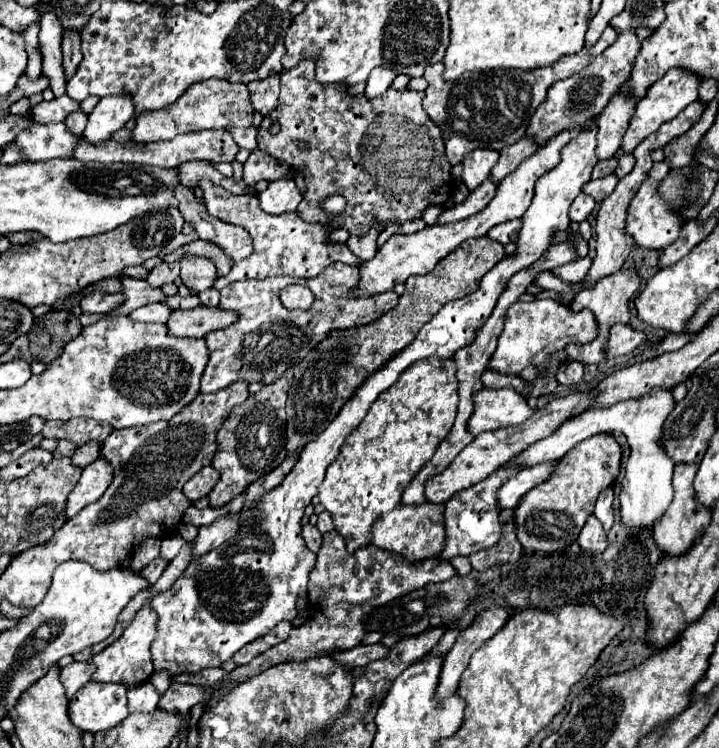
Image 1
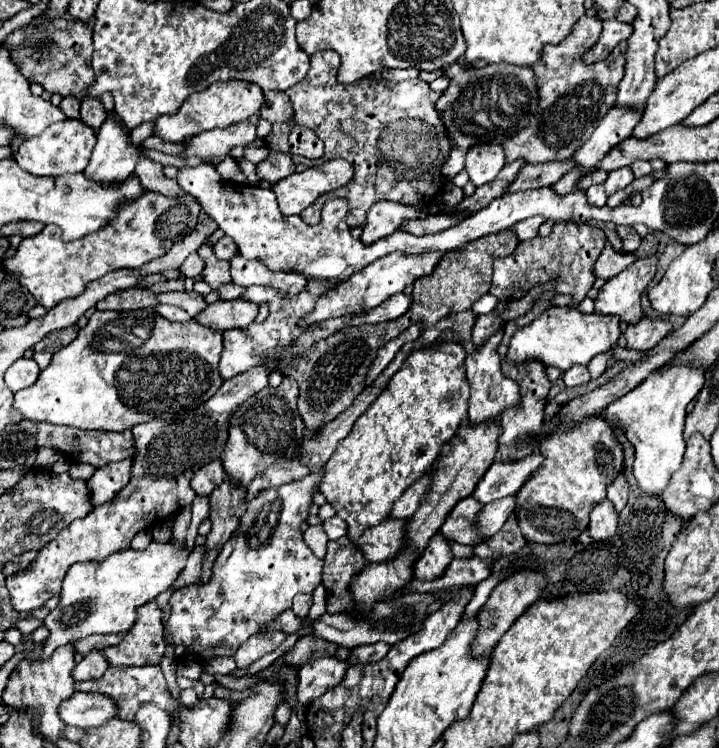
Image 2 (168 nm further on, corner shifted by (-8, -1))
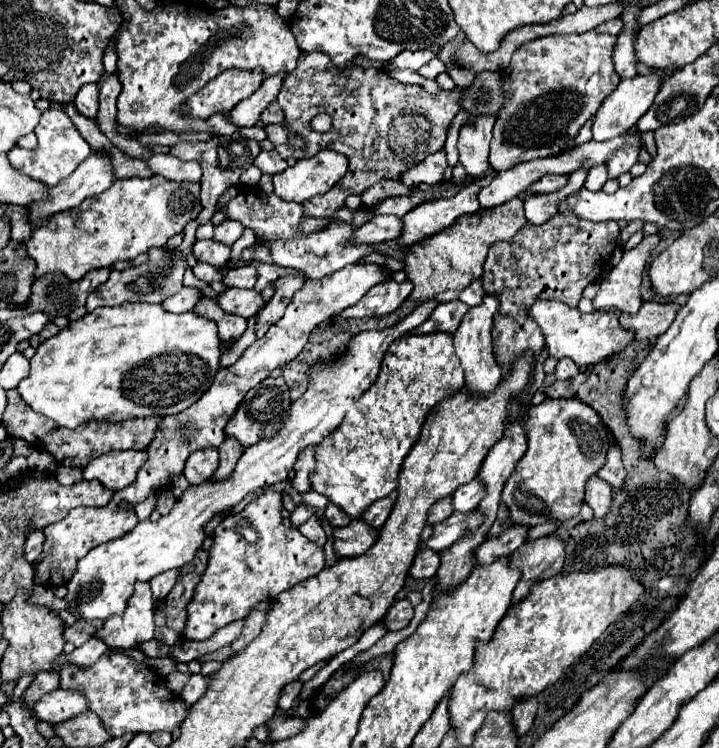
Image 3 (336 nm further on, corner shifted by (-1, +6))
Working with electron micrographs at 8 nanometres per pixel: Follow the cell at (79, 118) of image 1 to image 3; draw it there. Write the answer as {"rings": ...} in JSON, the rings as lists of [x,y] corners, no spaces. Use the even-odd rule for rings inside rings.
{"rings":[[[89,83],[85,87],[79,89],[77,99],[75,99],[75,107],[81,115],[95,119],[97,117],[97,109],[99,109],[99,89],[95,83]]]}

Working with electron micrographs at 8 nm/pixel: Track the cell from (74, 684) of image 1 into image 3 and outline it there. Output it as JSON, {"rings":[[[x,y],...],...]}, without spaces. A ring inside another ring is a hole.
{"rings":[[[93,637],[85,645],[77,647],[73,653],[69,653],[67,659],[73,661],[75,665],[79,665],[79,667],[91,667],[107,651],[109,651],[109,647],[99,637]]]}

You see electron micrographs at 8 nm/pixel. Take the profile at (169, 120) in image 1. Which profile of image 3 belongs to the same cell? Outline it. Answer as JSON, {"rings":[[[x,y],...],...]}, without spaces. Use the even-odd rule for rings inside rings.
{"rings":[[[227,69],[211,79],[185,105],[191,117],[209,119],[219,111],[231,111],[239,101],[251,97],[261,87],[263,79],[265,73],[261,73],[261,69]]]}

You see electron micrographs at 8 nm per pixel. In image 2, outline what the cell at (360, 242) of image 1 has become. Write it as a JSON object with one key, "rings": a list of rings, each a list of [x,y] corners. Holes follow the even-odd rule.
{"rings":[[[388,200],[376,202],[368,212],[368,224],[364,226],[364,234],[360,240],[362,244],[374,244],[376,240],[396,232],[404,220],[424,218],[426,214],[428,212],[424,206],[404,206]]]}

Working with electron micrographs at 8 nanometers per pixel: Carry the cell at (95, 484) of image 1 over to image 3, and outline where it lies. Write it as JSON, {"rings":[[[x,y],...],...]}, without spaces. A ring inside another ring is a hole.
{"rings":[[[111,451],[93,459],[83,469],[83,479],[99,479],[107,489],[123,489],[135,481],[139,467],[147,461],[147,451]]]}

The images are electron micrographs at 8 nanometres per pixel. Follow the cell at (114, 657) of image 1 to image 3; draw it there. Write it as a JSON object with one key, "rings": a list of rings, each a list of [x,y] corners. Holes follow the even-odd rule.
{"rings":[[[137,581],[135,593],[123,615],[109,617],[97,631],[97,637],[107,643],[107,647],[135,649],[139,643],[153,639],[153,595],[149,583]]]}

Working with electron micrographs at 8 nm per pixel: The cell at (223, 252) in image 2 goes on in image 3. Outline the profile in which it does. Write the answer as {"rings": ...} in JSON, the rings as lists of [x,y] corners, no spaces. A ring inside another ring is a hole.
{"rings":[[[223,221],[223,223],[219,223],[217,227],[215,227],[215,235],[213,235],[213,239],[215,241],[219,241],[219,243],[223,243],[223,245],[227,245],[227,247],[231,247],[239,237],[241,237],[241,233],[243,233],[243,225],[239,223],[239,221]]]}

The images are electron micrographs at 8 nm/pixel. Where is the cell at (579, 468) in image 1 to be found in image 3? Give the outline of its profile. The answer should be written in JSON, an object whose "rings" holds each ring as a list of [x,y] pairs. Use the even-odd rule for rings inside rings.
{"rings":[[[577,397],[545,399],[539,405],[531,405],[527,411],[527,419],[523,419],[521,425],[527,435],[527,451],[521,457],[521,461],[515,465],[515,471],[507,479],[505,489],[501,493],[503,503],[511,511],[511,519],[517,525],[525,525],[525,527],[535,527],[535,525],[541,525],[553,519],[561,519],[561,521],[575,519],[583,503],[587,479],[605,465],[605,455],[609,447],[613,445],[611,431],[603,425],[597,411],[593,411],[589,405],[585,405]]]}

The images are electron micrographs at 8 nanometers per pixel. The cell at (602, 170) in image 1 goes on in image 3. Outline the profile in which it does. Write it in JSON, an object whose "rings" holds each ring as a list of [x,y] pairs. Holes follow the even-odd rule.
{"rings":[[[553,175],[553,177],[541,177],[541,181],[535,181],[529,189],[533,189],[533,193],[553,193],[557,189],[561,189],[567,183],[567,175]]]}

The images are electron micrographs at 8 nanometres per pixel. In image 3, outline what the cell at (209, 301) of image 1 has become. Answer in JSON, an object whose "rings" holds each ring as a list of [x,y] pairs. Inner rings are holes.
{"rings":[[[239,267],[239,269],[229,269],[227,277],[225,277],[225,285],[227,287],[243,287],[243,289],[253,289],[255,281],[257,281],[257,269],[255,267]]]}

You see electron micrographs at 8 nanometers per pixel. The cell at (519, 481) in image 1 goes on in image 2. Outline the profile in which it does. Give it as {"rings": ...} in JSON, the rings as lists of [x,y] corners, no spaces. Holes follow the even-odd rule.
{"rings":[[[504,496],[492,504],[486,504],[478,516],[480,536],[490,538],[492,534],[496,534],[506,522],[506,518],[514,512],[514,508],[516,508],[516,496]]]}

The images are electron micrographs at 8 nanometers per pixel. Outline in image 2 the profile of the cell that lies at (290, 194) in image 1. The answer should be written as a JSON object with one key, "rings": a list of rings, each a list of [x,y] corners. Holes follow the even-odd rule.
{"rings":[[[330,160],[304,172],[294,172],[276,182],[272,190],[278,196],[278,206],[284,216],[300,214],[320,194],[342,188],[352,178],[352,166],[344,160]]]}

